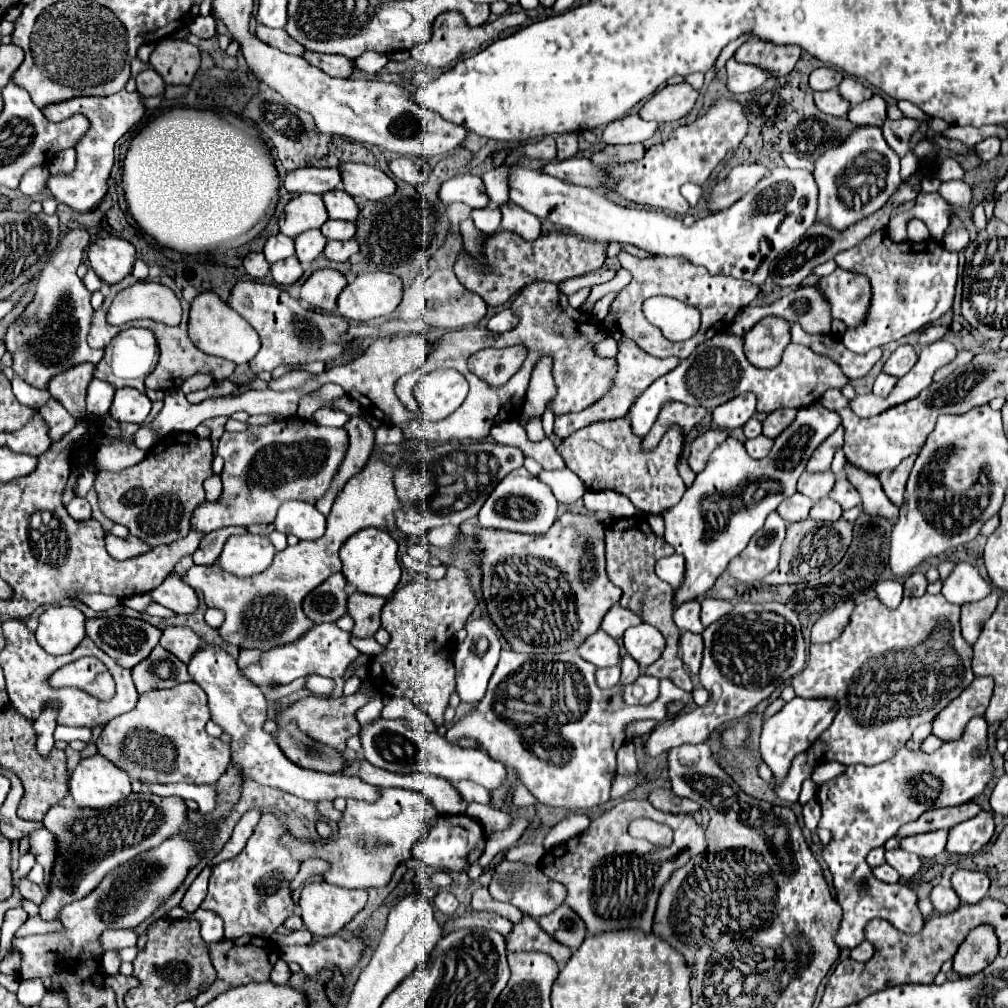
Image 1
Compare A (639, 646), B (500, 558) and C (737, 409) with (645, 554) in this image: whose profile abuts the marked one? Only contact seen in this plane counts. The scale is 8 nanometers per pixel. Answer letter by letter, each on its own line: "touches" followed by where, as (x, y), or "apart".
A: touches (664, 642)
B: touches (605, 568)
C: apart

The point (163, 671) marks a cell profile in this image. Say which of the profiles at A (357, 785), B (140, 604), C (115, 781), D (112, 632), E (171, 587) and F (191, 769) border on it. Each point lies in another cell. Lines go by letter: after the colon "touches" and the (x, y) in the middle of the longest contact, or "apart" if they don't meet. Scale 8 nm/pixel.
A: touches (188, 672)
B: apart
C: apart
D: touches (145, 657)
E: apart
F: touches (165, 688)

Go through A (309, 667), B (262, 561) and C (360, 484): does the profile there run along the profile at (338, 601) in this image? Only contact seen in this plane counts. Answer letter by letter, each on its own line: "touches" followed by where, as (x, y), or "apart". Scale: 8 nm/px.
A: touches (324, 622)
B: apart
C: touches (309, 592)

